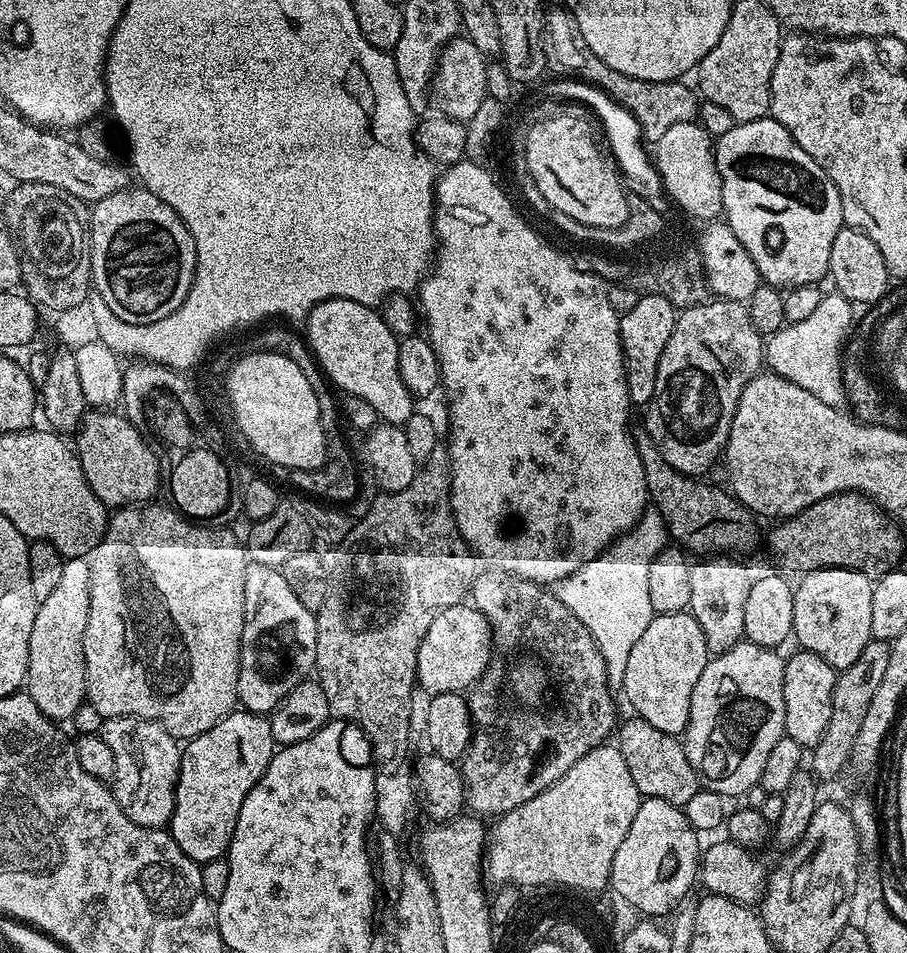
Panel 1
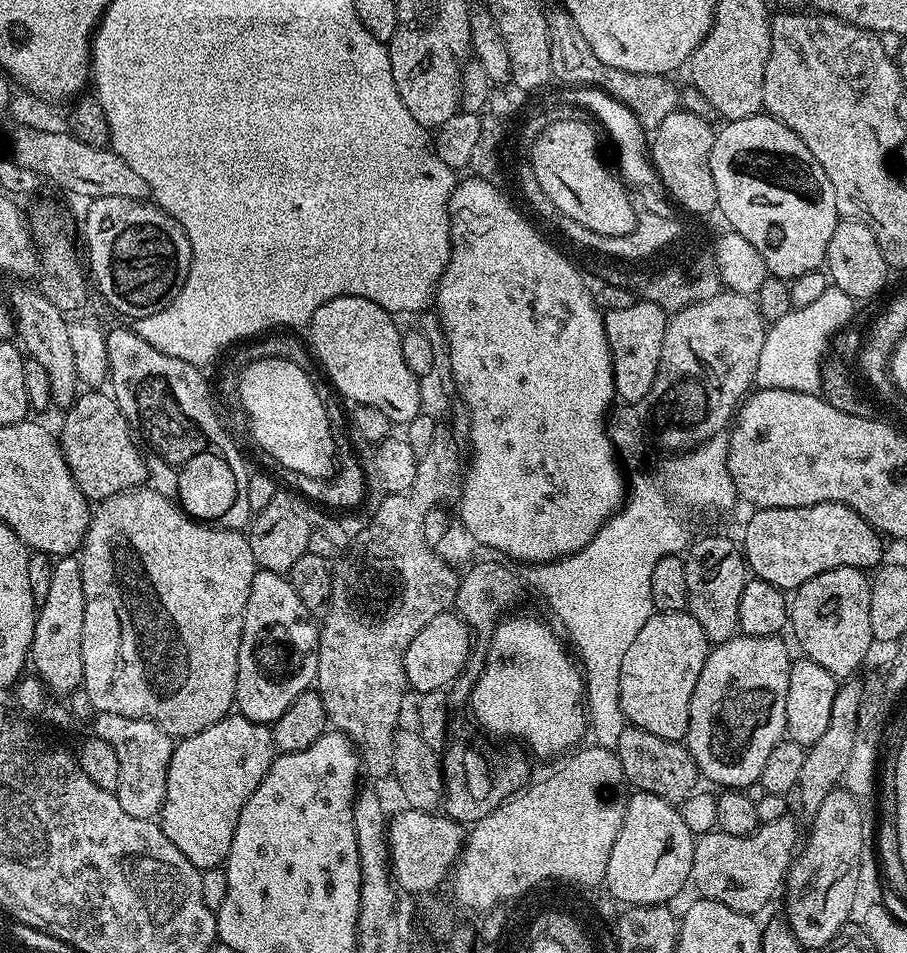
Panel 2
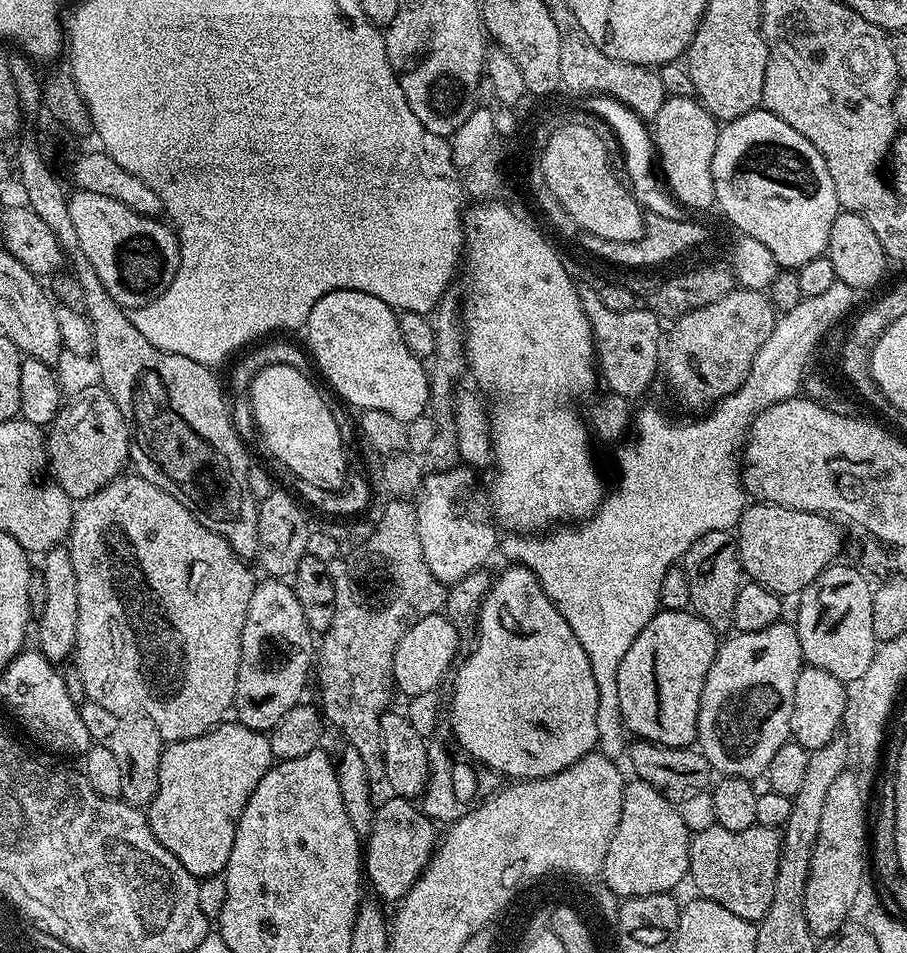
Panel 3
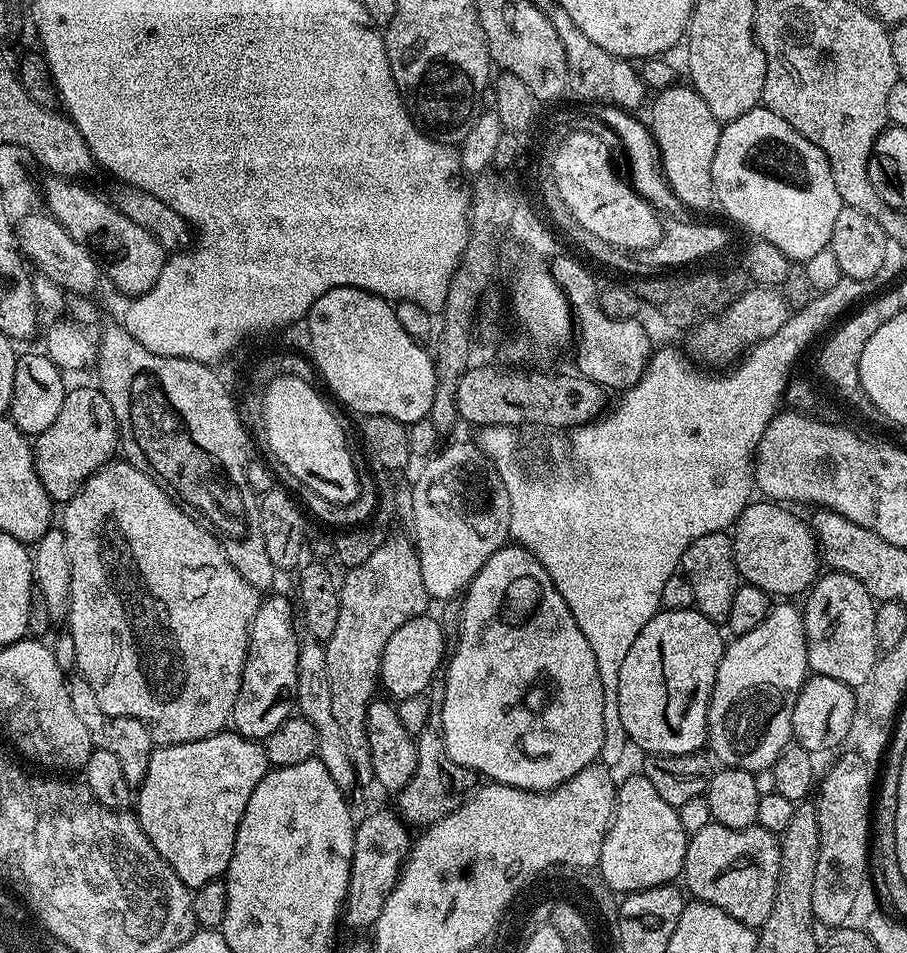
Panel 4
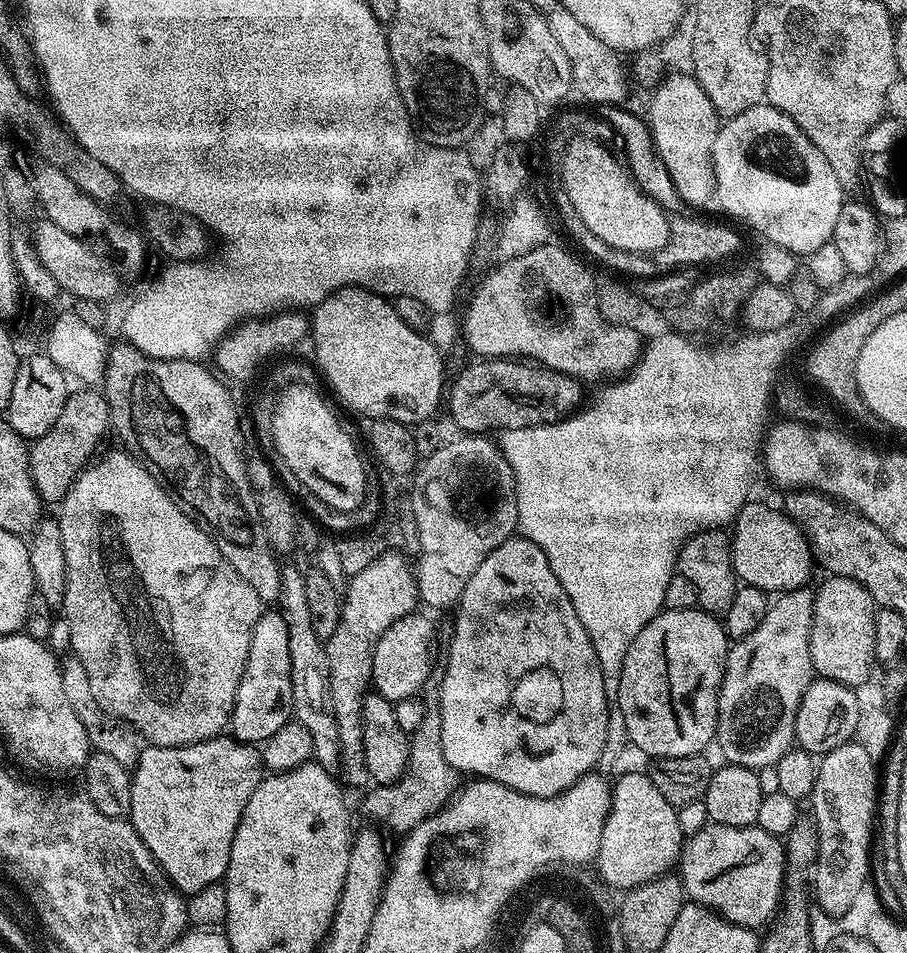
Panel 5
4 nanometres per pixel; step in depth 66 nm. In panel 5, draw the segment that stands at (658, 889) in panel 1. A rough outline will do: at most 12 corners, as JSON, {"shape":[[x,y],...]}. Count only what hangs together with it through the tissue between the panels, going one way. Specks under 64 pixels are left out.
{"shape":[[647,771],[611,785],[595,867],[612,890],[681,857],[678,814]]}

